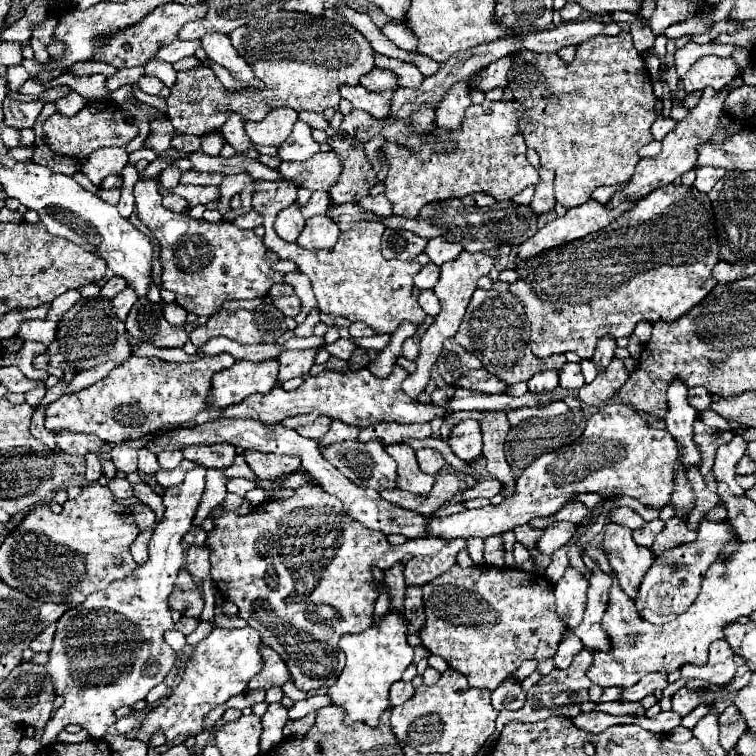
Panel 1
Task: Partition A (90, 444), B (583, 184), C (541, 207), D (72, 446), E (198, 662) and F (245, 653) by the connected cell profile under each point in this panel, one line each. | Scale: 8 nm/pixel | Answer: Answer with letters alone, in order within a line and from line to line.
A D
B
C
E F

